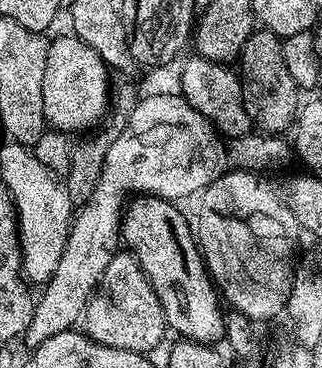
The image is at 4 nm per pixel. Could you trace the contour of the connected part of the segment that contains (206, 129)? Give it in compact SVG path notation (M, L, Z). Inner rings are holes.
M180 93L149 94L146 98L144 95L131 112L126 126L119 132L118 139L111 144L106 162L102 166L102 174L90 199L76 211L59 266L53 278L40 291L42 294L39 294L39 301L34 305L31 324L23 336L26 351L32 352L39 348L39 344L43 344L43 340L51 340L51 336L59 332L74 329L82 321L85 305L89 303L102 276L107 272L107 264L111 264L111 260L119 253L122 245L121 219L127 203L134 196L154 194L156 198L181 200L177 198L185 198L188 194L200 195L215 180L232 170L277 170L289 161L294 161L294 158L295 150L288 137L262 132L241 134L238 138L222 137L202 114L191 108L191 104Z

